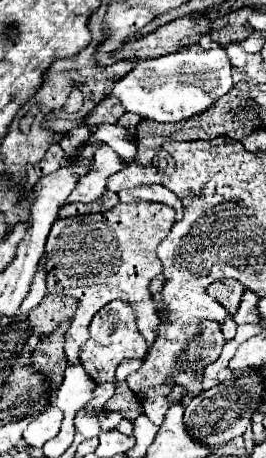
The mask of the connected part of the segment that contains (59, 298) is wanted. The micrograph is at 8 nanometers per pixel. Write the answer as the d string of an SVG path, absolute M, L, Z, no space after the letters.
M47 277L45 297L41 299L41 303L27 317L31 333L39 335L39 339L45 339L63 321L73 317L75 307L77 307L77 301L69 299L67 295L63 295L61 285L57 283L57 279L55 277Z

